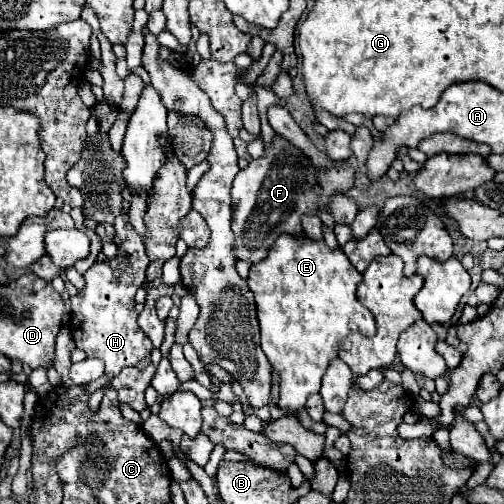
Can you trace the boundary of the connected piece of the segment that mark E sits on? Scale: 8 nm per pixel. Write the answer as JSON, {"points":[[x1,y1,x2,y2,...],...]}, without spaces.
{"points":[[287,233,277,237,265,261,251,265,247,285,255,295,257,319,261,327,261,349,267,355,273,369,281,375,281,393,279,393,281,409,297,413,301,407,305,407,307,397,319,391,329,361,337,357,339,341,349,335,349,321,355,321,355,325,365,337,375,335,373,313,367,307,363,307,355,295,359,281,361,273,351,265,341,247,329,249,323,239,313,241,307,235,293,237]]}

